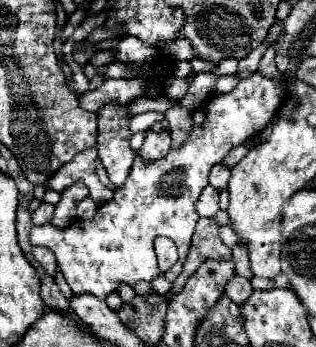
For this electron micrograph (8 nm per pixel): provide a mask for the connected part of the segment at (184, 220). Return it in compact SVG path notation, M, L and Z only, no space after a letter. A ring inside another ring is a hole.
M260 73L242 79L234 91L208 99L194 111L192 133L178 151L170 151L162 161L152 163L144 163L136 157L124 185L114 191L112 201L96 209L94 219L64 229L52 223L32 225L30 245L46 247L56 255L58 267L74 295L88 293L104 301L106 295L118 291L118 283L134 287L138 281L152 281L160 275L154 239L164 235L176 243L180 255L176 265L164 273L164 277L174 283L182 271L194 227L200 219L194 203L208 185L210 169L222 161L232 147L260 133L272 121L284 97L286 91Z

